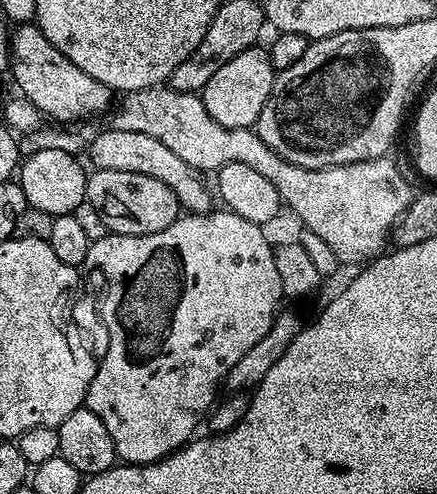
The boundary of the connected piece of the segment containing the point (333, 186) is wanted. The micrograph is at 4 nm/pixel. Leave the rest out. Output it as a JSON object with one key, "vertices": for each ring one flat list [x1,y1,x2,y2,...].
{"vertices":[[156,87,123,93,120,98,120,101,118,98,117,104,110,110,110,128,117,131,141,131,141,135,149,135,159,140,164,147,169,147,169,151,174,151,179,158,185,159,189,167,200,171,206,169,218,171,221,167,225,167,225,163,245,163,245,167,253,167,253,171,265,175,265,179,269,179,269,183,277,187,280,202,286,208,288,205,299,216,300,223,319,240,316,242,333,251,344,266,362,267,380,256,388,248,392,229,411,202,413,188,411,189,410,183,403,178,402,171,391,162,390,156,378,157,372,161,330,165,324,169,306,169,281,159,281,155,274,153,259,138,254,128,221,127,221,123,217,123,213,115,205,111,205,103,199,93,178,93,176,89,170,87]]}

